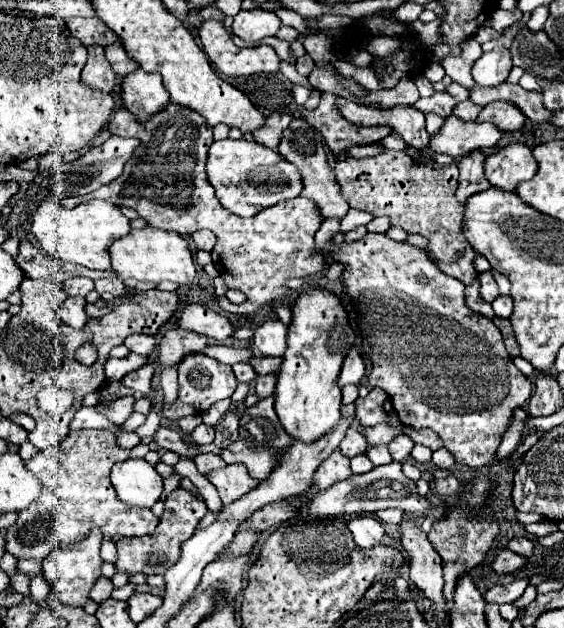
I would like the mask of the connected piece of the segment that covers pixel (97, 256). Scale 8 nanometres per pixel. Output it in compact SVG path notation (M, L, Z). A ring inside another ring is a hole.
M45 199L33 215L31 231L35 243L61 261L77 263L89 269L109 269L111 268L109 247L119 237L129 235L131 223L121 213L121 209L109 201L89 201L73 209L63 209L57 201Z

